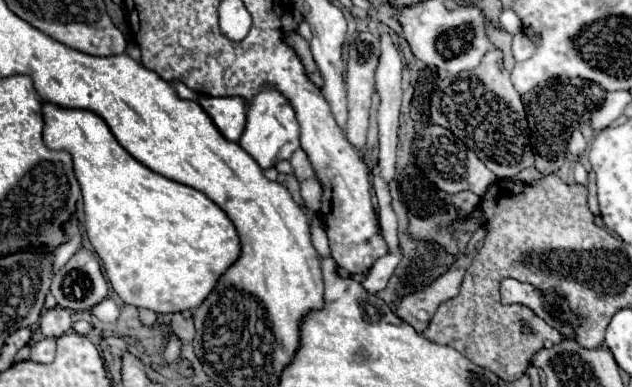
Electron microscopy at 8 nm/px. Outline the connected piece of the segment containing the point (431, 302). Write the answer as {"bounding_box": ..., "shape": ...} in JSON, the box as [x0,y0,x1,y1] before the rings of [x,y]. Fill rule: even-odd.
{"bounding_box":[397,227,485,333],"shape":[[[481,227],[473,233],[473,237],[467,243],[465,253],[461,253],[455,259],[455,263],[449,267],[449,271],[445,275],[441,275],[435,283],[431,283],[423,291],[411,293],[401,299],[401,303],[397,305],[397,315],[403,321],[407,321],[417,333],[423,333],[429,327],[429,321],[435,315],[435,309],[443,301],[449,301],[451,297],[457,295],[465,269],[473,261],[473,255],[477,253],[477,249],[483,245],[483,239],[485,239],[485,227]]]}

